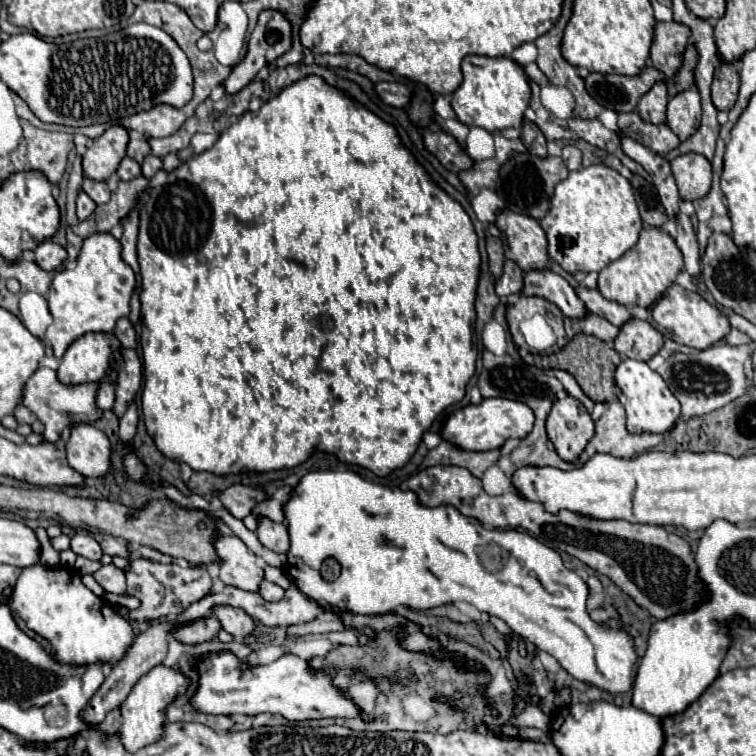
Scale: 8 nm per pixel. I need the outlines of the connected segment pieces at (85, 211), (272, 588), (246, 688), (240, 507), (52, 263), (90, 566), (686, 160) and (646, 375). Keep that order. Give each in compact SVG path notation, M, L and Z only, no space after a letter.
M80 191L80 193L78 193L78 199L76 199L76 213L78 213L78 219L80 219L80 221L88 219L94 209L96 209L96 203L94 203L84 191Z
M266 579L260 583L258 593L260 593L260 597L264 597L266 601L280 601L280 599L284 597L284 589L282 589L280 585L276 585L276 583L266 581Z
M218 651L218 653L206 653L204 657L198 657L196 661L194 661L194 671L198 673L198 689L196 689L196 693L192 695L192 699L190 699L190 705L196 709L196 711L200 711L200 713L210 713L210 715L230 715L230 713L242 713L242 715L258 715L258 713L274 713L274 715L282 715L282 717L286 717L288 721L304 721L304 719L324 719L324 717L356 717L360 711L358 711L358 707L354 705L354 703L350 703L348 699L346 699L346 695L342 695L332 683L330 683L330 673L326 673L326 671L318 671L318 673L310 673L308 671L308 661L304 661L304 659L300 659L298 655L290 655L290 653L286 653L286 655L282 655L280 659L276 659L274 663L270 663L270 665L256 665L256 667L242 667L242 663L240 663L240 659L238 657L234 657L232 655L232 651Z
M234 483L230 485L228 489L224 491L214 491L214 495L222 501L222 505L236 517L236 519L244 519L250 509L264 499L264 493L254 489L254 487L248 487L248 485L242 485L242 483Z
M50 239L48 241L42 241L36 249L34 249L34 255L36 255L36 263L44 269L44 271L56 271L64 259L66 259L66 249L52 243Z
M77 556L76 562L74 564L74 569L76 569L76 571L78 571L78 573L81 575L92 575L94 571L97 571L101 566L102 564L99 561L92 561L82 556Z
M688 153L672 161L672 173L680 191L680 199L696 201L708 195L712 185L710 161L704 155Z
M622 359L622 363L616 367L616 385L626 397L626 415L628 415L628 431L630 433L664 433L674 427L680 415L680 403L672 395L672 391L666 387L664 379L648 367L644 361L636 359Z

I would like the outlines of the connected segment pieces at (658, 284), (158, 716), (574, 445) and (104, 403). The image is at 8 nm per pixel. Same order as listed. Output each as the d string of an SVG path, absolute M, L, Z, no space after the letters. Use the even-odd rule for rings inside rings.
M644 227L640 233L638 243L626 251L620 259L612 261L600 271L598 277L598 291L620 305L638 305L638 307L650 307L654 301L658 301L668 285L676 281L676 275L684 269L682 253L676 247L674 239L656 227Z
M158 665L154 667L150 673L146 673L130 691L130 695L126 697L126 701L116 707L112 713L108 713L108 717L104 719L104 723L100 723L98 727L110 735L118 735L122 739L122 745L126 747L126 751L134 753L150 743L156 743L162 737L162 725L166 723L164 717L164 707L180 693L184 693L188 687L188 679L172 669L172 667L164 667Z
M574 397L556 399L546 419L546 433L564 461L576 461L594 435L594 421Z
M100 383L96 401L98 401L98 407L100 407L100 409L112 409L112 407L114 407L114 385L110 385L110 383Z

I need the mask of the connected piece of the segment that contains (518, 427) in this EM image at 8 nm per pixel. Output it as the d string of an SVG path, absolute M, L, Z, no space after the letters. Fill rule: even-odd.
M496 397L496 399L484 399L478 405L466 405L464 409L452 413L444 423L440 435L452 445L466 451L490 451L490 449L500 449L504 441L510 437L516 439L526 437L532 431L532 425L534 425L534 413L528 405Z

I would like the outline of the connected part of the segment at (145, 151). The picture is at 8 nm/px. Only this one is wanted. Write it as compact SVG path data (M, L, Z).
M130 139L128 157L132 157L138 163L142 163L146 155L150 155L150 145L146 141L140 141L140 139Z

